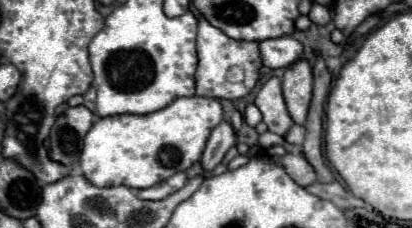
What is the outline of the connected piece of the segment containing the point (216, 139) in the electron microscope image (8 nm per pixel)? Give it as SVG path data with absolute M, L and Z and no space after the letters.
M223 121L211 133L211 137L205 145L205 151L201 155L203 171L213 171L223 161L223 157L231 145L235 145L235 133L233 133L231 125L227 121Z

